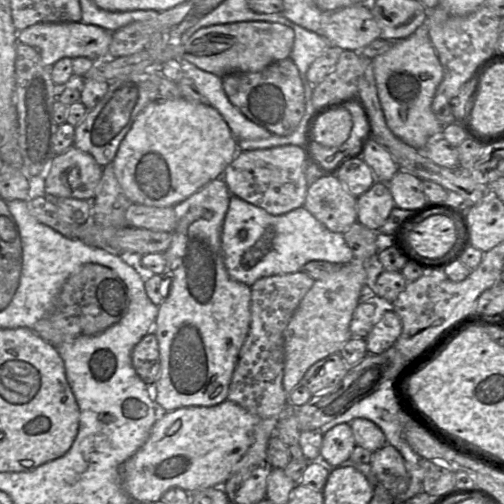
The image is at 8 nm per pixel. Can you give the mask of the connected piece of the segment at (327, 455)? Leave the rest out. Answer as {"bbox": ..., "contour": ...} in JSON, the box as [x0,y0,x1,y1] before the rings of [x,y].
{"bbox":[320,423,356,467],"contour":[[[341,423],[323,435],[320,461],[327,467],[340,467],[344,461],[350,459],[356,446],[356,441],[349,423]]]}

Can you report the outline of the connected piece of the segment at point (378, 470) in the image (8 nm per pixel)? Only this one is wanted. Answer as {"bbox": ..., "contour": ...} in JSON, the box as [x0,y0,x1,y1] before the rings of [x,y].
{"bbox":[370,443,410,502],"contour":[[[387,443],[373,452],[370,464],[378,482],[389,491],[396,502],[399,501],[410,483],[401,453]]]}

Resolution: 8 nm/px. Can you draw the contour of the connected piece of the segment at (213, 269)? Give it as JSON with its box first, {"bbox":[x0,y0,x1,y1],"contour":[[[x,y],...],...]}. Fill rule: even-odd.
{"bbox":[152,178,251,412],"contour":[[[217,178],[181,203],[174,206],[177,217],[177,226],[172,232],[172,242],[166,252],[164,252],[166,267],[162,276],[165,280],[165,298],[158,306],[158,315],[152,329],[158,339],[161,362],[160,376],[157,382],[153,384],[155,387],[155,402],[167,412],[184,407],[214,406],[227,400],[233,372],[239,359],[239,353],[250,329],[251,287],[242,282],[236,281],[229,276],[224,264],[224,256],[221,247],[222,228],[229,207],[230,197],[231,193],[227,184],[222,178]]]}

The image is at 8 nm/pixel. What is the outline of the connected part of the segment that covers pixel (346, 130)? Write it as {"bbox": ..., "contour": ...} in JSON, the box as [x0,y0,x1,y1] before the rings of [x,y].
{"bbox":[312,109,353,150],"contour":[[[338,109],[321,115],[312,132],[313,142],[319,143],[325,150],[340,147],[350,136],[353,127],[352,113],[347,109]]]}

